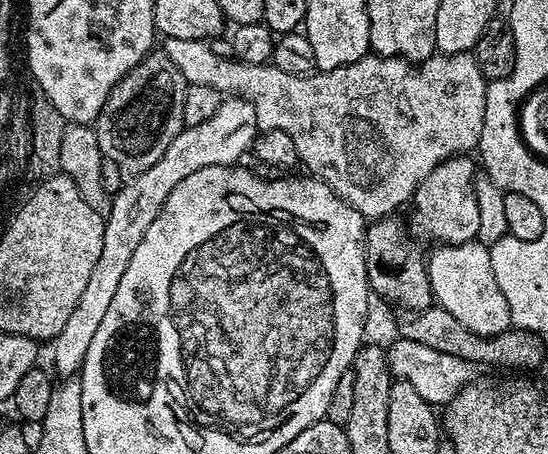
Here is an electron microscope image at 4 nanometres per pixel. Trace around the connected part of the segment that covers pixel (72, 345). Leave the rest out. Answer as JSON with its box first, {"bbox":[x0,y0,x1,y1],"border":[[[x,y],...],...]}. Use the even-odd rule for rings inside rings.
{"bbox":[51,96,259,375],"border":[[[232,96],[222,100],[219,111],[215,111],[211,119],[182,129],[179,135],[175,135],[175,139],[171,139],[171,147],[163,151],[163,159],[159,159],[159,163],[128,178],[121,190],[112,194],[109,212],[104,214],[103,252],[87,278],[87,288],[83,290],[79,303],[75,303],[75,311],[71,311],[63,331],[59,331],[59,335],[51,342],[53,365],[61,375],[76,374],[85,362],[87,347],[91,347],[91,339],[95,339],[95,331],[99,331],[99,323],[103,323],[107,307],[111,307],[111,299],[115,299],[115,290],[127,272],[127,263],[131,263],[131,255],[135,255],[139,242],[145,238],[147,227],[155,223],[167,195],[171,195],[171,191],[175,191],[175,187],[179,187],[187,175],[195,175],[195,171],[203,167],[236,165],[244,153],[252,150],[253,140],[259,132],[255,109],[244,97]]]}

